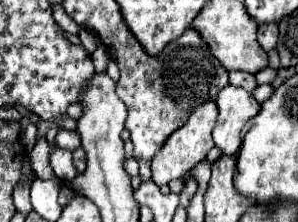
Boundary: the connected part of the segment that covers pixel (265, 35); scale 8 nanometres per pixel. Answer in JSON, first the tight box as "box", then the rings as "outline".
{"box":[258,23,278,53],"outline":[[[264,23],[258,27],[258,43],[266,53],[276,49],[276,41],[278,41],[278,25],[276,23]]]}

